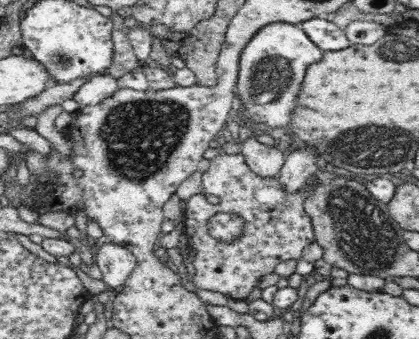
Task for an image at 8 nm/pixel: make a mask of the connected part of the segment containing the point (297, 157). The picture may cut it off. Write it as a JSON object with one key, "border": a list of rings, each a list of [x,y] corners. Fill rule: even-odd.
{"border":[[[301,145],[298,151],[289,154],[285,159],[278,180],[286,192],[297,193],[313,179],[319,165],[322,162],[316,149]]]}

